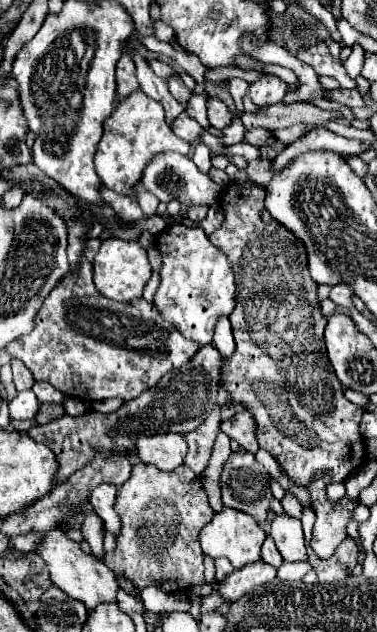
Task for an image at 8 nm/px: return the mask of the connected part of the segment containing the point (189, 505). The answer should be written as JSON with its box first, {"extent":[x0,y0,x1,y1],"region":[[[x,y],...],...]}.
{"extent":[104,463,214,593],"region":[[[136,463],[132,467],[130,479],[118,489],[114,507],[122,521],[122,531],[116,541],[114,553],[104,557],[104,563],[114,573],[124,573],[138,591],[148,585],[158,585],[162,591],[174,593],[174,591],[184,591],[190,585],[204,583],[204,575],[202,575],[204,573],[204,553],[200,549],[198,533],[214,517],[214,511],[208,503],[208,495],[202,487],[202,481],[198,481],[198,475],[192,469],[180,467],[174,473],[162,473],[154,465]]]}

